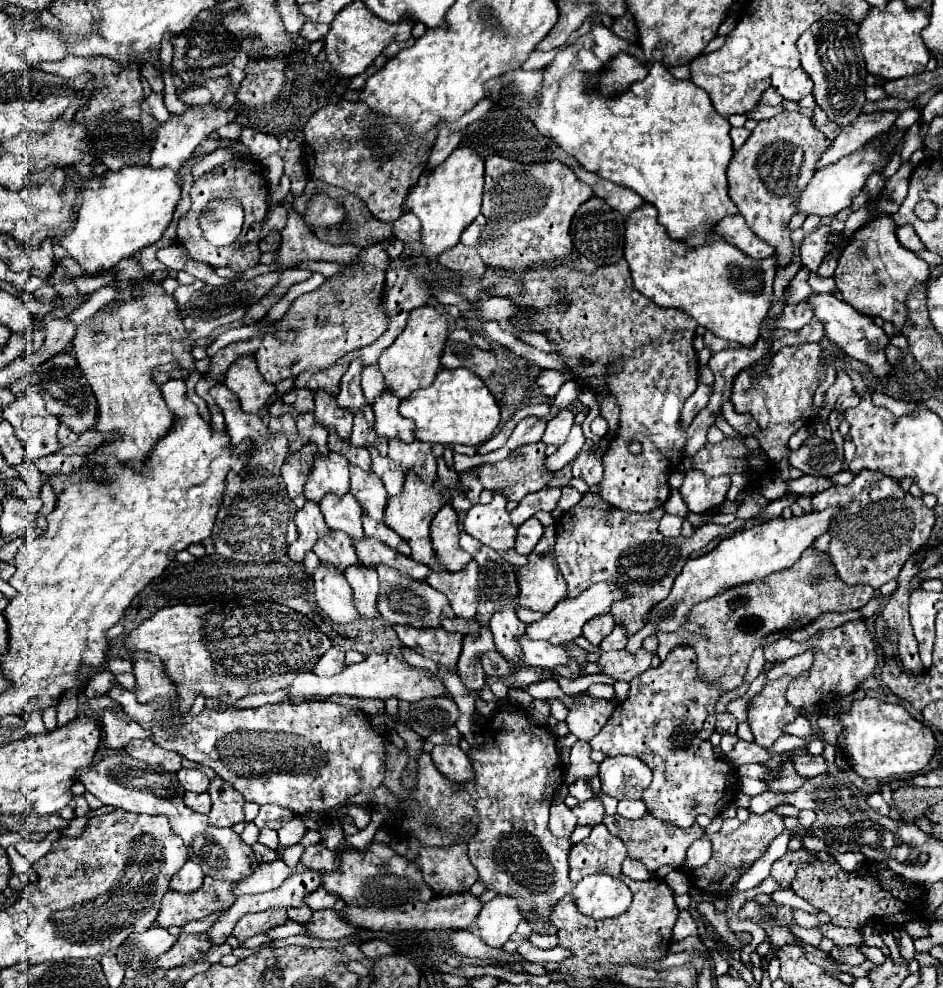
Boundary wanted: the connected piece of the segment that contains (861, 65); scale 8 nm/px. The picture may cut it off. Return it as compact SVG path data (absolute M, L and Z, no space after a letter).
M831 12L829 16L817 20L809 26L797 40L797 50L801 54L801 68L815 82L813 96L819 108L829 116L829 120L839 126L851 124L865 102L865 58L861 58L861 44L857 38L857 24L843 14Z

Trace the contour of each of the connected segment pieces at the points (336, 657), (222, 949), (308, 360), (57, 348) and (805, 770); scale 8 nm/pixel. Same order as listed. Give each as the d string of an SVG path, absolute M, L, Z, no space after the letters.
M329 648L329 650L319 658L319 662L315 664L313 674L317 674L317 676L333 676L333 674L339 674L339 672L345 668L343 658L345 658L345 654L343 654L341 650Z
M227 943L222 945L213 945L201 960L215 964L219 962L221 957L230 953L232 953L232 947Z
M379 244L363 250L363 260L349 266L309 294L299 296L287 314L281 318L281 330L295 330L295 342L279 340L277 334L265 334L257 350L257 368L265 382L279 384L287 378L297 378L311 368L327 368L351 350L363 348L379 338L387 328L387 318L379 310L379 296L385 284L385 268L389 256Z
M53 324L53 330L45 330L45 342L43 346L33 354L33 364L41 364L49 360L51 356L63 352L69 344L71 338L75 336L75 326L73 324Z
M803 754L803 756L793 756L793 764L797 766L797 772L805 776L819 776L825 772L827 760L823 756L813 756L813 754Z

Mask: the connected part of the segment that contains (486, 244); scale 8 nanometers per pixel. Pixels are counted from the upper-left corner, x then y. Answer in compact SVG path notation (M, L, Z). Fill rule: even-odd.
M485 156L485 190L483 190L483 208L481 208L481 214L471 222L471 226L461 234L461 244L477 248L477 252L481 254L481 258L483 258L483 262L485 262L487 268L493 268L493 266L489 266L489 264L513 264L513 266L501 266L501 268L507 270L509 274L501 276L499 282L497 282L497 286L489 288L489 294L493 294L493 296L503 296L503 298L509 298L509 300L517 300L519 294L523 294L523 280L521 280L521 278L523 278L527 272L531 272L531 268L545 266L545 264L553 264L553 262L559 262L559 260L563 260L565 256L569 256L569 254L573 252L573 244L571 244L571 238L569 238L569 224L571 224L571 218L573 218L573 214L577 212L577 208L579 208L583 202L587 202L591 196L593 196L593 190L591 190L587 184L583 184L581 180L577 180L575 174L573 174L563 162L551 160L551 162L523 164L523 162L513 162L513 160L507 160L507 158L501 158L501 156Z

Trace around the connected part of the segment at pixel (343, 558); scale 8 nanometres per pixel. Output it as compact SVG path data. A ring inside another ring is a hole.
M329 532L329 536L321 538L315 544L313 552L325 566L333 566L339 574L345 574L349 566L361 564L357 552L353 550L353 540L341 532Z

